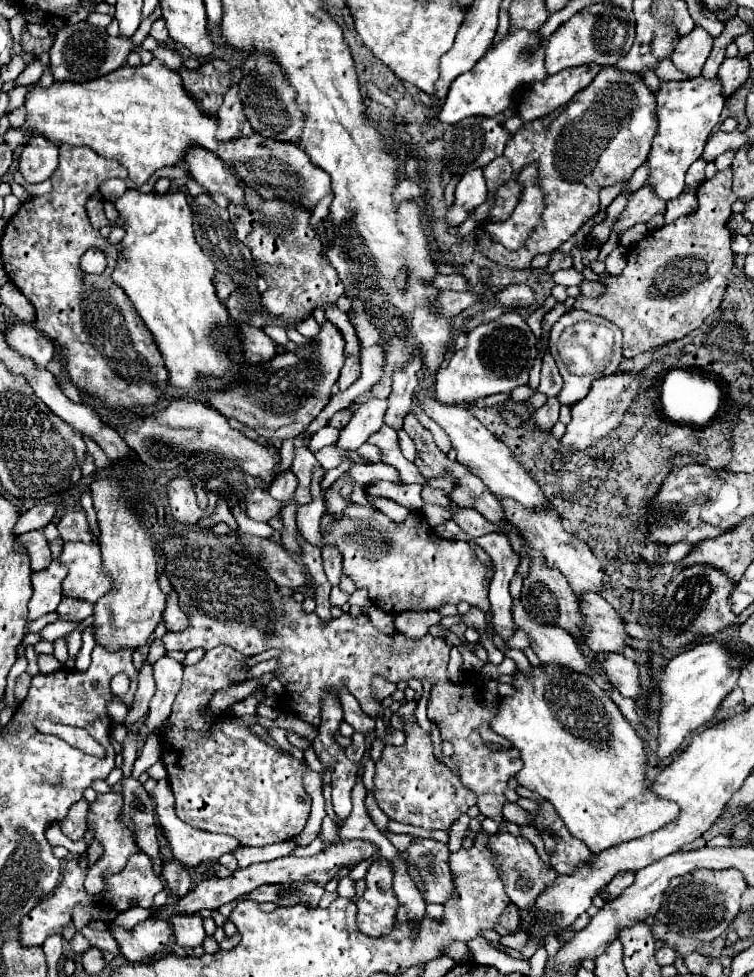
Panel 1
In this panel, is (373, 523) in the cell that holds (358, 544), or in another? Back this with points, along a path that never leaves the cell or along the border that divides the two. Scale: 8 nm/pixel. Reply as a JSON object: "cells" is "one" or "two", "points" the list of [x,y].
{"cells":"one","points":[[368,519]]}

